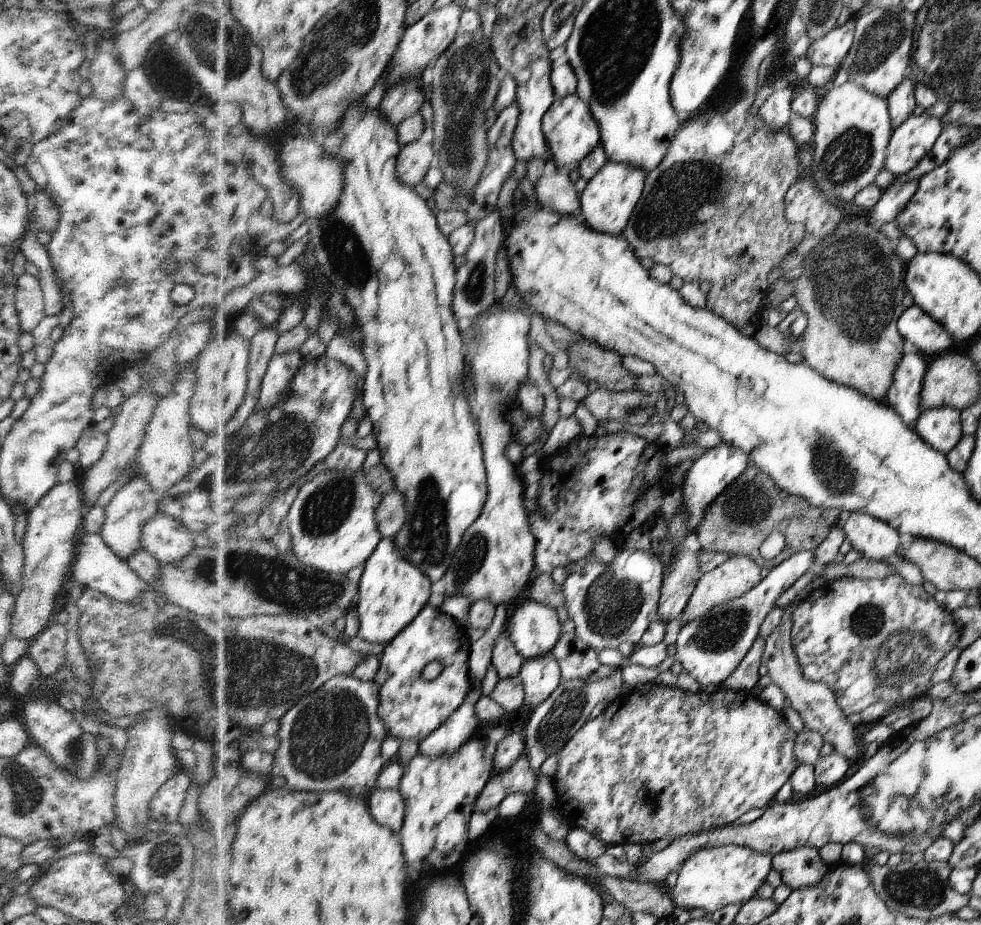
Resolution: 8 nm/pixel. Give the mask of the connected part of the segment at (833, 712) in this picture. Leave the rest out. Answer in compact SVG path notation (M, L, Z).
M801 598L784 608L780 624L768 636L761 664L766 666L772 682L782 690L786 700L790 702L790 707L798 712L804 725L820 734L824 738L825 743L832 744L834 752L844 754L850 762L854 762L856 756L858 756L856 726L848 721L847 716L838 707L836 698L828 686L804 679L798 663L798 656L793 652L793 647L791 646L791 630L794 624L794 616L792 614L802 604L802 601L803 599Z

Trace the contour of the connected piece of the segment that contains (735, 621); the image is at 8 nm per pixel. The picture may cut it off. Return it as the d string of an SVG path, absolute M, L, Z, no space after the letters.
M800 550L779 566L773 567L770 574L748 594L740 596L732 604L716 606L700 621L682 625L675 643L676 655L673 659L702 687L720 684L722 680L726 680L750 653L761 630L760 626L772 612L772 608L776 607L776 600L808 571L814 562L814 550Z

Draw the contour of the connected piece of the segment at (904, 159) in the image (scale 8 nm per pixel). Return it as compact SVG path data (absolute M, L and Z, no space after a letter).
M926 113L904 120L891 136L884 169L893 176L915 169L943 134L942 123L942 120Z

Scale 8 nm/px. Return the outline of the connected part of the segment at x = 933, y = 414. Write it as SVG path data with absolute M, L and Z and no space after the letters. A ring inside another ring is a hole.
M950 406L923 410L914 430L924 442L947 455L963 437L962 414Z

